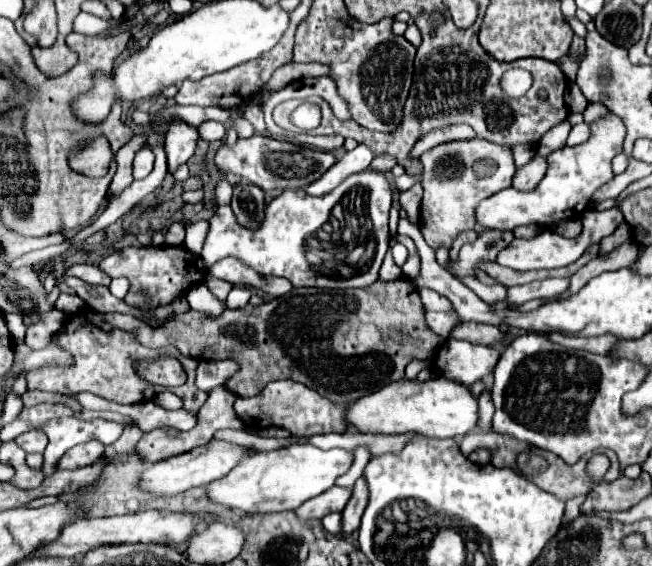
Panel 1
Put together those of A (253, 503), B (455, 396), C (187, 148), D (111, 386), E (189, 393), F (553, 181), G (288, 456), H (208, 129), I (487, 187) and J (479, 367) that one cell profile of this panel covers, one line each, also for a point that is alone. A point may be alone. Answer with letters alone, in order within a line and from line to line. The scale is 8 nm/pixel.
A G
B
C
D E
F
H
I
J

